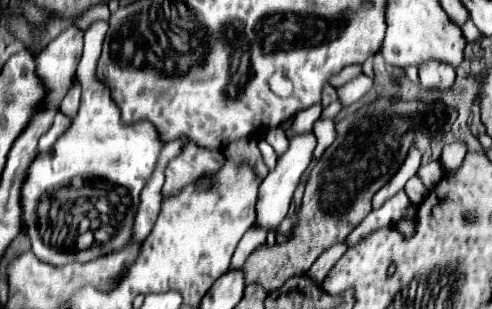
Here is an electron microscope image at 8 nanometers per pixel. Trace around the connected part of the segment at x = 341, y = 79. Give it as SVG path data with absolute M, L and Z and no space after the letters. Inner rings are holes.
M352 65L343 68L338 75L330 78L329 84L335 88L345 85L362 73L361 67L361 65Z

